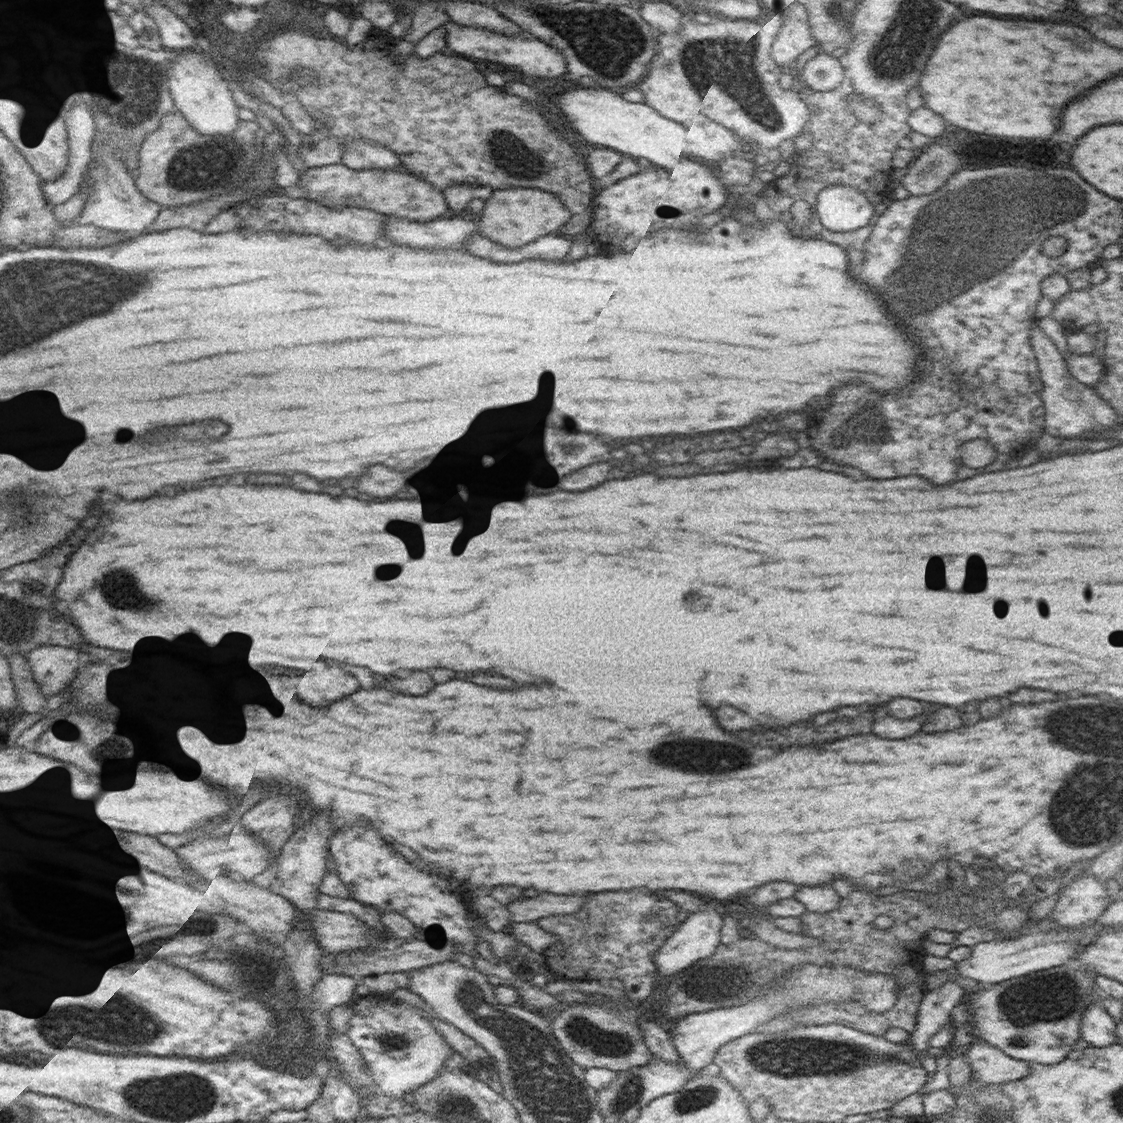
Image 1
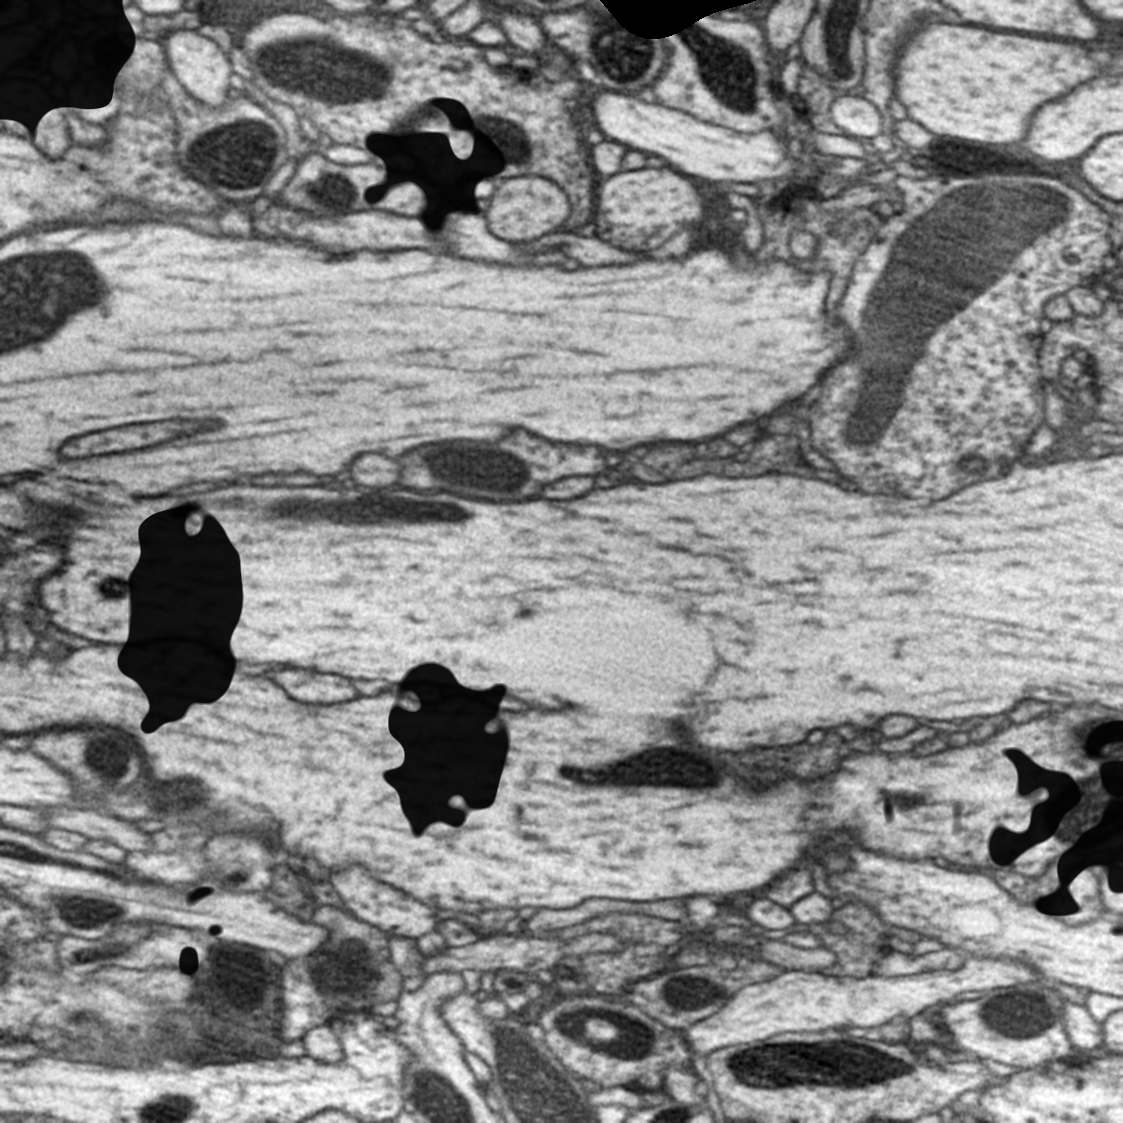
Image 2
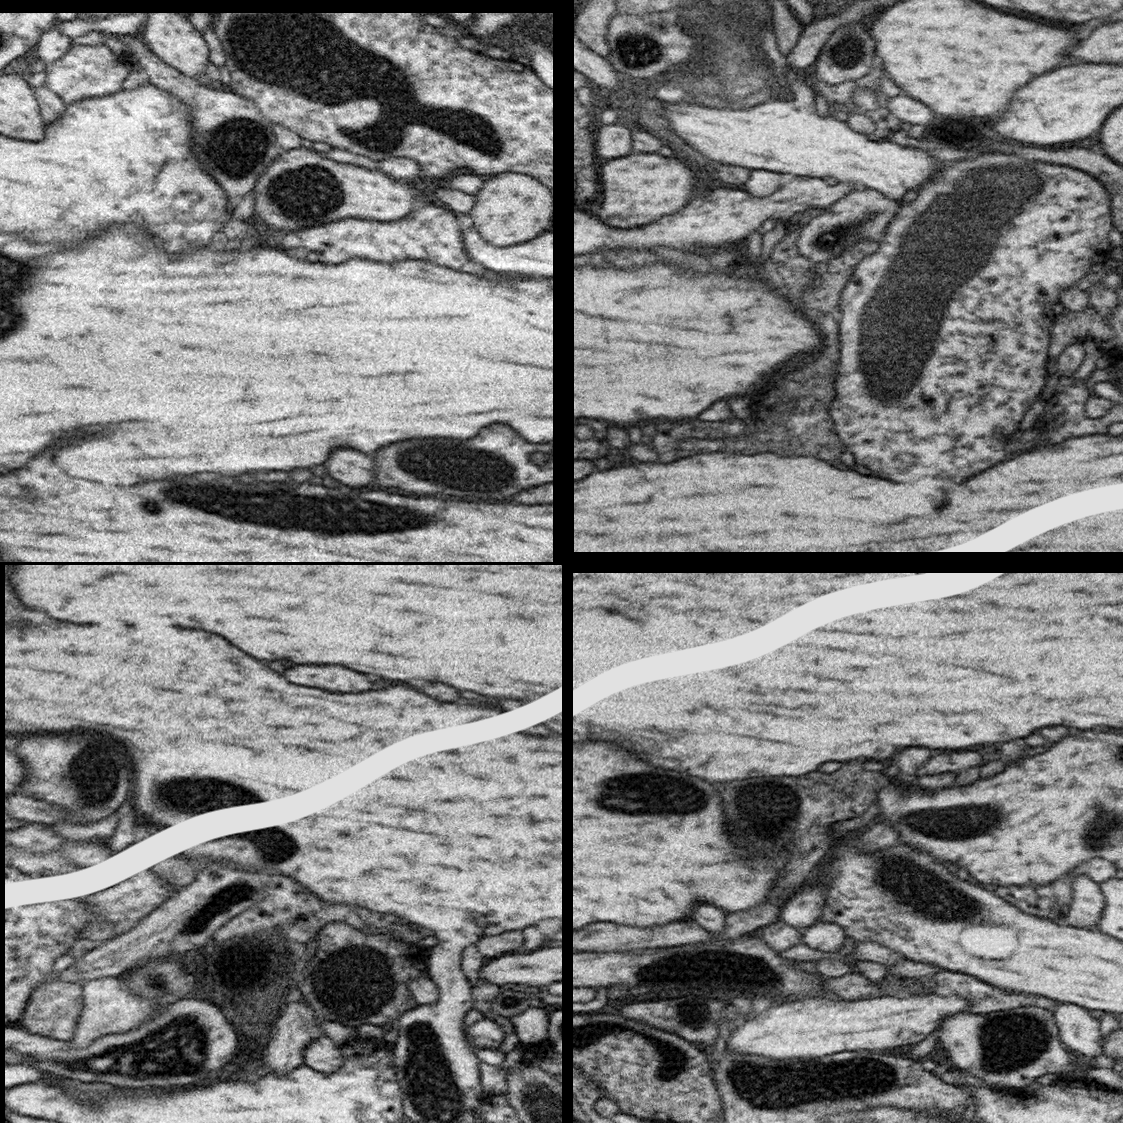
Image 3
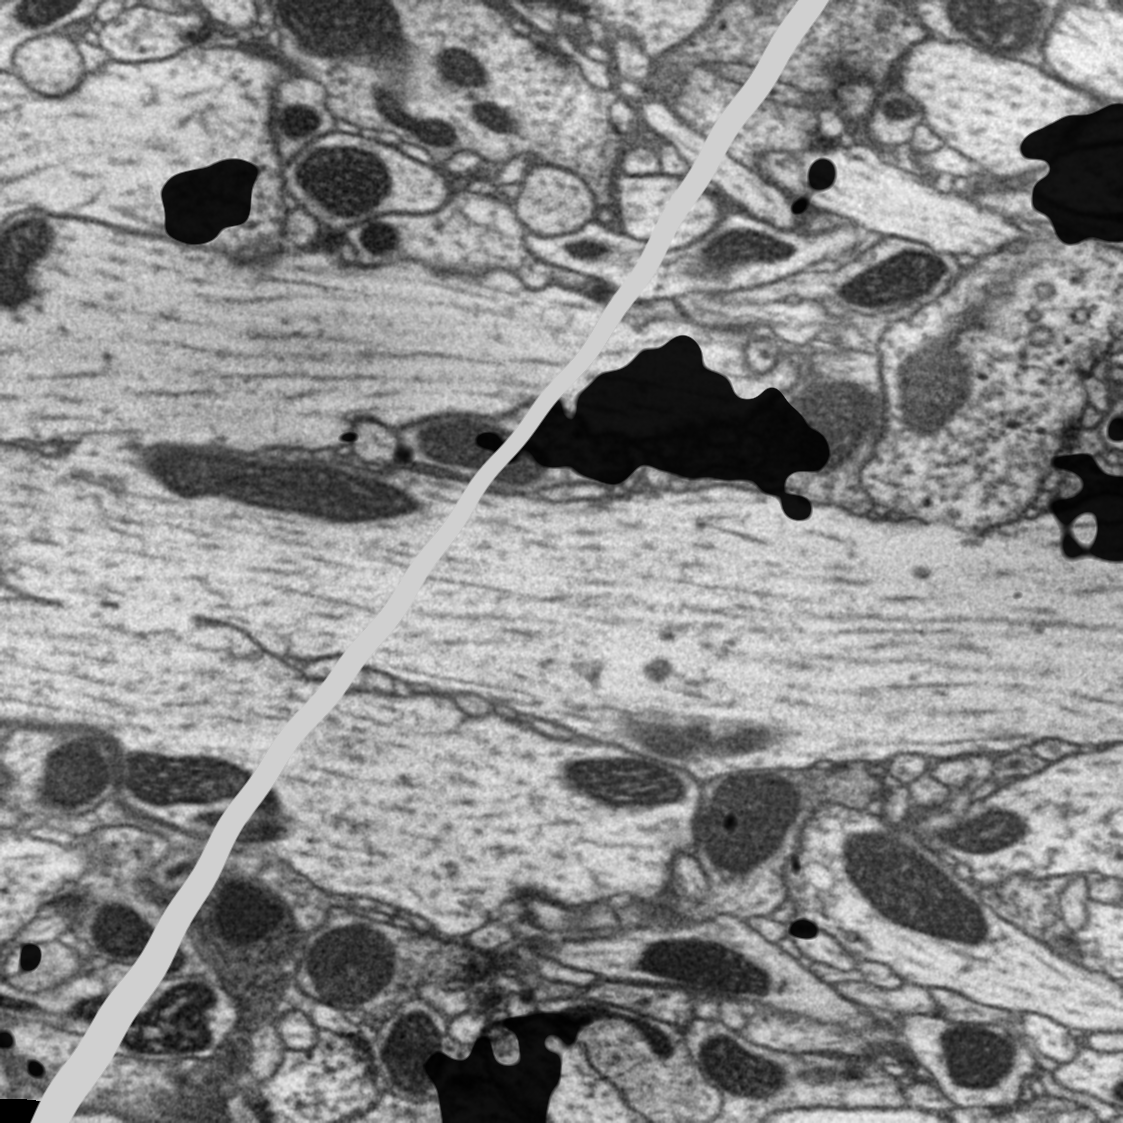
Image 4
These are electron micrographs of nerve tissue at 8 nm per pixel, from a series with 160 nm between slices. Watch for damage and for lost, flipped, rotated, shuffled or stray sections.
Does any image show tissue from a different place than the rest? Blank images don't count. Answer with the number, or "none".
none

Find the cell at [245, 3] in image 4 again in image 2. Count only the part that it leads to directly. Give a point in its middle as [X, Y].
[202, 66]

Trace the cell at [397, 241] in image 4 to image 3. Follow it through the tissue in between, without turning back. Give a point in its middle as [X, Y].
[434, 234]

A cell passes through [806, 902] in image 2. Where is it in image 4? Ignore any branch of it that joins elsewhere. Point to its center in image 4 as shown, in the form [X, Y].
[817, 944]

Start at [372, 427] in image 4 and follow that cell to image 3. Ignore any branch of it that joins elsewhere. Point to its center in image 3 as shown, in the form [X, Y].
[348, 466]

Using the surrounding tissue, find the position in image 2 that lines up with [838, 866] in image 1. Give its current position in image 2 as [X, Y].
[832, 874]

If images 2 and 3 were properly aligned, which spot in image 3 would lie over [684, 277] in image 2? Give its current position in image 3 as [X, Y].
[693, 260]

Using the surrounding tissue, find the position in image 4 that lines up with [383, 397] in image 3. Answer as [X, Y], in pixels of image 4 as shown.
[421, 382]

